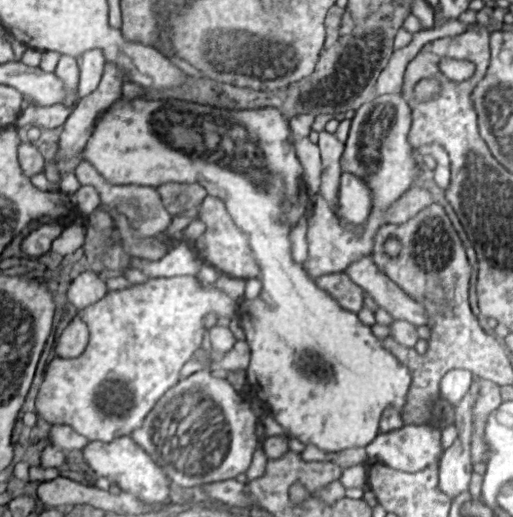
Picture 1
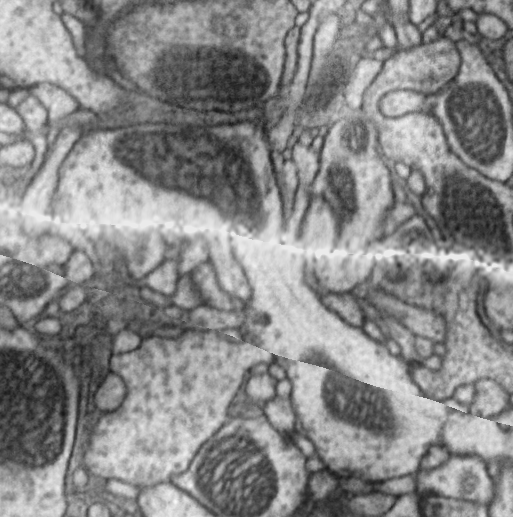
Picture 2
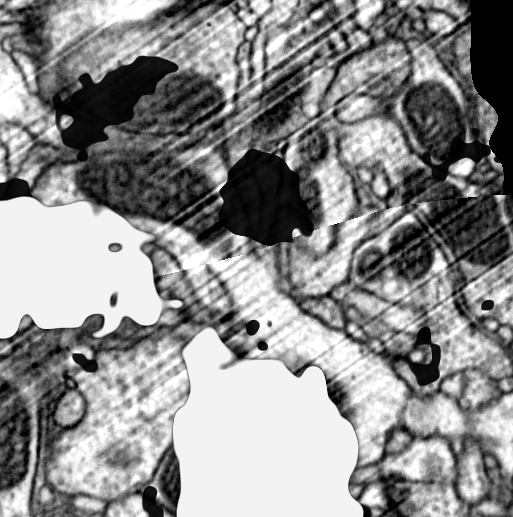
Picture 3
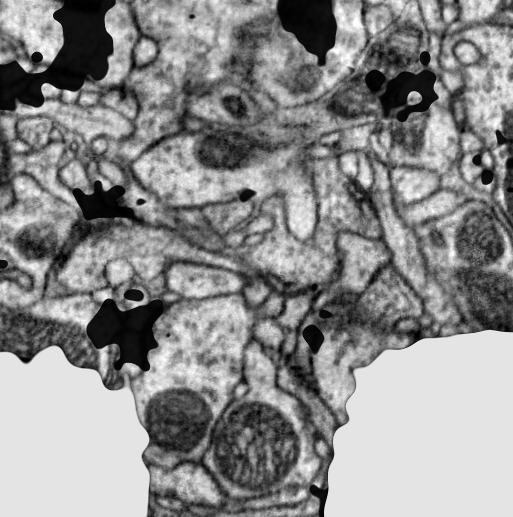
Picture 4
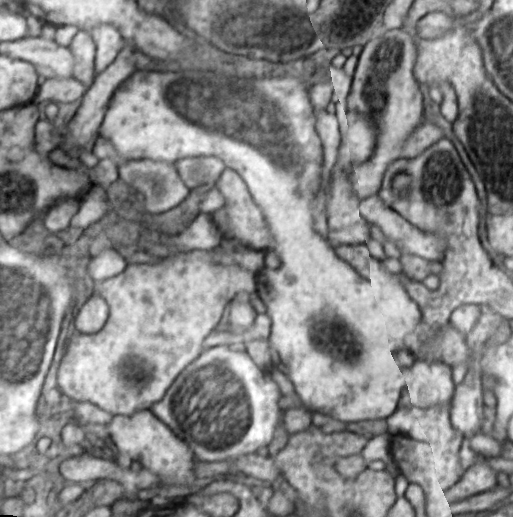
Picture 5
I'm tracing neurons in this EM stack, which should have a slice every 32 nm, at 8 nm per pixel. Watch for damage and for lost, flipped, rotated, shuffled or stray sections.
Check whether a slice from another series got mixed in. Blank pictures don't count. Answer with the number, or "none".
none

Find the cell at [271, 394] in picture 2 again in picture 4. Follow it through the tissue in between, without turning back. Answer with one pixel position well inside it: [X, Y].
[271, 337]

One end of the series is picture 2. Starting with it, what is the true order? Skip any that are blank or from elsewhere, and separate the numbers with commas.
2, 3, 5, 1, 4

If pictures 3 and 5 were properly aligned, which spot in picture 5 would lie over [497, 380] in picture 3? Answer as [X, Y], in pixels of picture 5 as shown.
[508, 319]

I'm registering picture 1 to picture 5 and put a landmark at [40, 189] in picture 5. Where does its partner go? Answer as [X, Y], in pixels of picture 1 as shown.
[22, 214]

